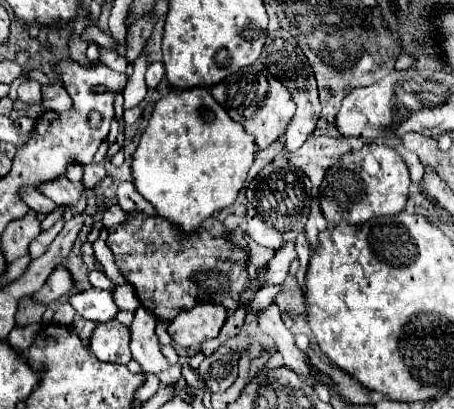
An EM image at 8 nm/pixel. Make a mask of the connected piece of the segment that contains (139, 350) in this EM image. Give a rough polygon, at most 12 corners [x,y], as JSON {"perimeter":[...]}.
{"perimeter":[[138,307],[130,327],[132,359],[156,375],[174,385],[185,364],[195,370],[198,352],[170,365],[160,353],[156,317]]}

